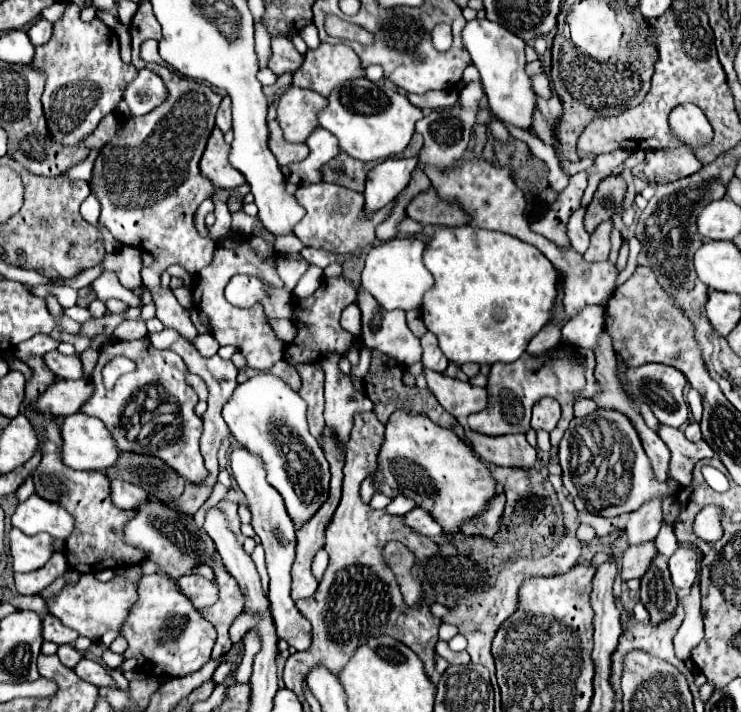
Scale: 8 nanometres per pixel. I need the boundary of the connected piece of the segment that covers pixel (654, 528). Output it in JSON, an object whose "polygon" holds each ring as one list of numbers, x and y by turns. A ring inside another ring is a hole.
{"polygon":[[654,497,628,515,626,539,630,545,652,541,658,535,660,527,662,527,662,497]]}

